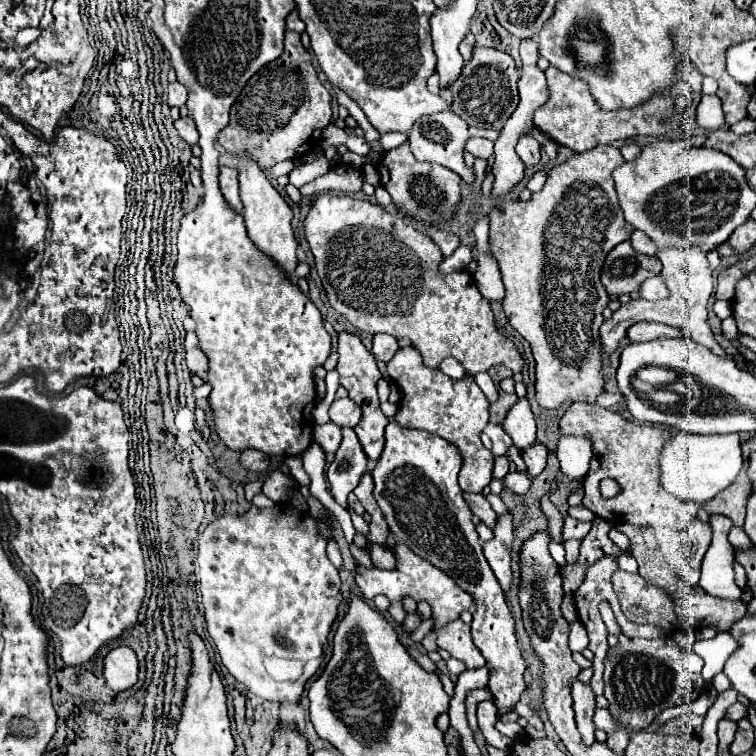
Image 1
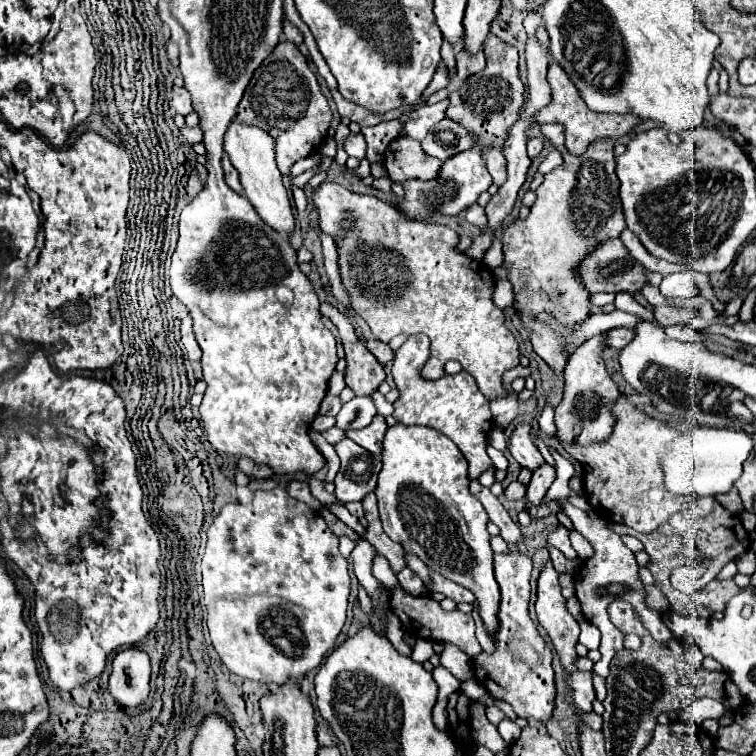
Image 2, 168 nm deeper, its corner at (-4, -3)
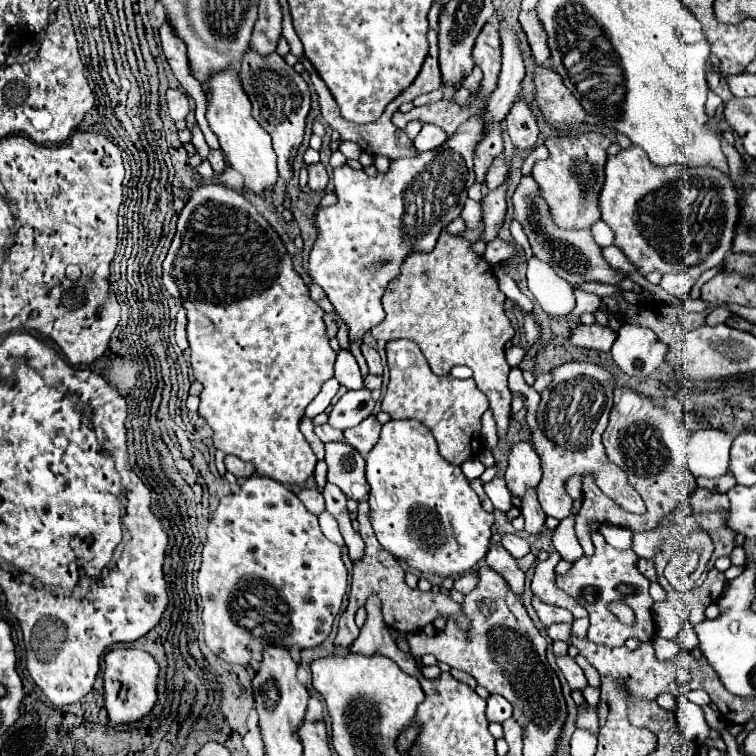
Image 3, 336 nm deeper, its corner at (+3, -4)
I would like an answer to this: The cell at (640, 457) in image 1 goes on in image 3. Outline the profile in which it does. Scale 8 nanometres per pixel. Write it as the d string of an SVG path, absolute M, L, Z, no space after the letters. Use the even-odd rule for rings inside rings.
M627 387L615 389L615 405L611 409L609 427L603 433L605 455L611 463L627 467L629 483L643 497L647 511L643 515L623 511L619 505L611 503L611 499L607 499L603 491L597 489L597 483L595 479L591 479L591 475L583 475L583 505L575 517L575 533L587 555L593 555L591 529L587 527L589 521L627 527L631 531L651 531L657 527L663 515L679 509L681 501L697 489L695 477L691 477L691 473L685 467L687 439L689 431L685 423L679 421L675 415L663 411L649 397L639 395Z

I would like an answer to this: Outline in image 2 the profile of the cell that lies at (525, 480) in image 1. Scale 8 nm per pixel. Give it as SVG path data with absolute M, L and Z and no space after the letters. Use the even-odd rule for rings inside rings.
M510 482L506 488L504 488L504 496L506 496L506 500L522 500L526 494L526 486L524 484L520 484L520 482Z

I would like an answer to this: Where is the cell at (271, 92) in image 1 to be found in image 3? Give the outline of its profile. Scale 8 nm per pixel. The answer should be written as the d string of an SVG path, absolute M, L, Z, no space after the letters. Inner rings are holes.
M251 49L247 51L247 55L241 61L239 81L243 83L243 89L247 91L247 97L251 99L253 117L273 137L273 149L277 153L279 177L289 181L293 177L291 159L295 155L295 149L303 141L305 119L311 109L309 87L303 81L303 77L291 65L285 63L285 59L279 53L271 53L267 57L263 57L263 55L255 55L255 51L251 51Z

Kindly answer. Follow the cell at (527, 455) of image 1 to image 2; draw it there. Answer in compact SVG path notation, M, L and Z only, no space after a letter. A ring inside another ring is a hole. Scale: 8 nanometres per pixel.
M542 464L534 474L532 474L532 480L528 484L528 490L526 490L526 500L534 506L542 504L544 496L546 496L546 490L550 488L550 484L554 482L556 478L556 470L548 464Z

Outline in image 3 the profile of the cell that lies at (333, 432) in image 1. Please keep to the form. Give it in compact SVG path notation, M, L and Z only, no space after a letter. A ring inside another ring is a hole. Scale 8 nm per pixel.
M321 425L321 427L315 427L315 435L317 435L323 443L329 443L329 441L343 441L343 431L333 429L331 425Z

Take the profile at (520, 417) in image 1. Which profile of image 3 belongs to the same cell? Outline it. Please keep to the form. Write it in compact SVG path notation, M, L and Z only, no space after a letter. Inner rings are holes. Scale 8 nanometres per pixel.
M521 441L511 445L505 481L513 495L523 497L527 487L537 487L541 473L541 459L529 443Z

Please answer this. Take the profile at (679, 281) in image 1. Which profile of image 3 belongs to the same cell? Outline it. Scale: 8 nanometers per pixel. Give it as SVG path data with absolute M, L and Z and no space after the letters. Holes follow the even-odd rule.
M569 361L553 369L553 383L541 393L537 411L539 429L533 433L533 447L541 457L543 479L537 485L537 497L543 511L555 519L567 519L573 511L573 501L565 491L565 479L571 475L593 473L599 489L611 497L619 507L631 513L643 513L645 505L639 493L629 485L625 471L607 461L601 445L601 435L609 421L613 407L615 379L609 371L593 363Z

